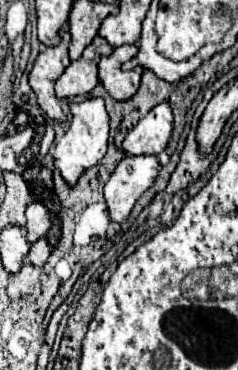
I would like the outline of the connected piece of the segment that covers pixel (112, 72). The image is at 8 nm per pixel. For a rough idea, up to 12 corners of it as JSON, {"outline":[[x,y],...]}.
{"outline":[[123,44],[99,62],[99,80],[115,100],[139,90],[143,68],[121,64],[139,48]]}

